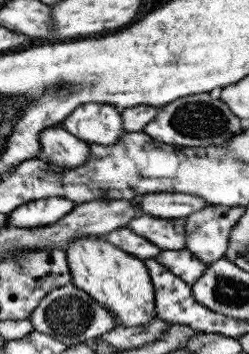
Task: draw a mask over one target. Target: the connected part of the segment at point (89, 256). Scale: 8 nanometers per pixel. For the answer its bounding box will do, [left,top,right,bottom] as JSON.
[65,237,157,328]

